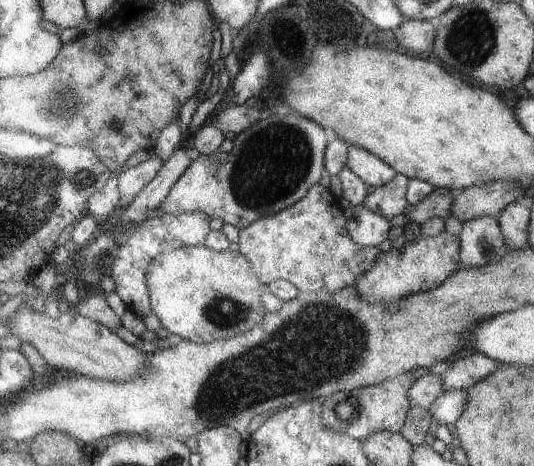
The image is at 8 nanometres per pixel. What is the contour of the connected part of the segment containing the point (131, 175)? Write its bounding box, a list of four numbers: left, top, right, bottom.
[116,154,162,209]

